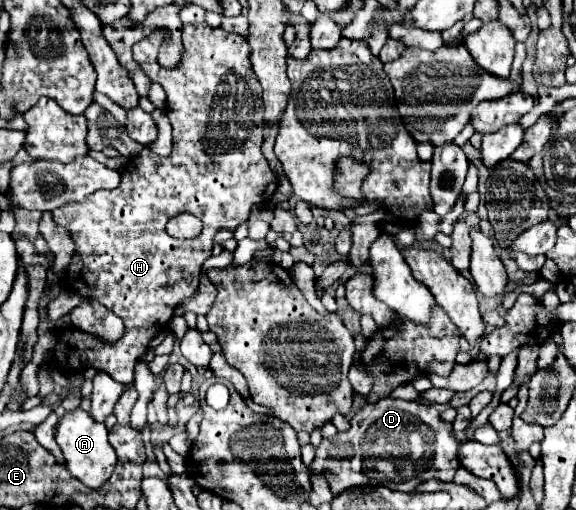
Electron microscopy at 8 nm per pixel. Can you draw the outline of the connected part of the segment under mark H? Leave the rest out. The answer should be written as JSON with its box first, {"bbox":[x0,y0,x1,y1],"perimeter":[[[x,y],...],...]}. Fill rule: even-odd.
{"bbox":[19,20,278,397],"perimeter":[[[205,20],[185,24],[182,63],[178,69],[164,69],[157,61],[163,40],[161,30],[154,31],[136,43],[132,53],[142,71],[152,81],[160,83],[168,95],[166,113],[173,128],[172,153],[160,157],[150,151],[150,147],[144,147],[142,153],[130,159],[122,173],[120,187],[96,191],[80,203],[62,205],[52,213],[44,213],[40,219],[40,235],[56,257],[50,273],[64,273],[70,293],[64,291],[54,301],[48,295],[42,295],[38,303],[38,343],[19,377],[28,397],[46,397],[53,391],[53,367],[66,373],[80,373],[82,369],[94,367],[108,371],[112,379],[122,385],[134,383],[134,365],[146,353],[150,339],[166,329],[174,317],[174,309],[198,289],[202,263],[212,255],[214,233],[218,229],[236,229],[248,219],[254,204],[269,202],[278,187],[268,161],[260,151],[264,139],[262,87],[248,59],[248,41],[242,35],[210,27]],[[180,213],[196,215],[204,223],[198,237],[174,239],[166,233],[166,221]],[[78,295],[100,301],[122,317],[126,327],[124,335],[118,341],[106,343],[76,327],[54,331],[54,325],[50,323],[56,323],[74,309],[82,301]],[[54,337],[56,345],[46,355],[48,362],[38,369],[36,365],[42,361],[44,351],[54,343]]]}

